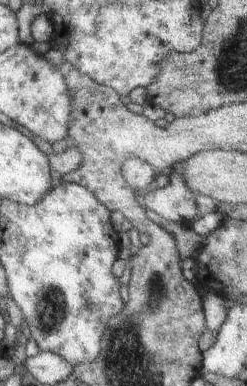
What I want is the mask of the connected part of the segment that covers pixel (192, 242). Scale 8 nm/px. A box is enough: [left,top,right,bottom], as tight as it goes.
[145,209,207,265]

